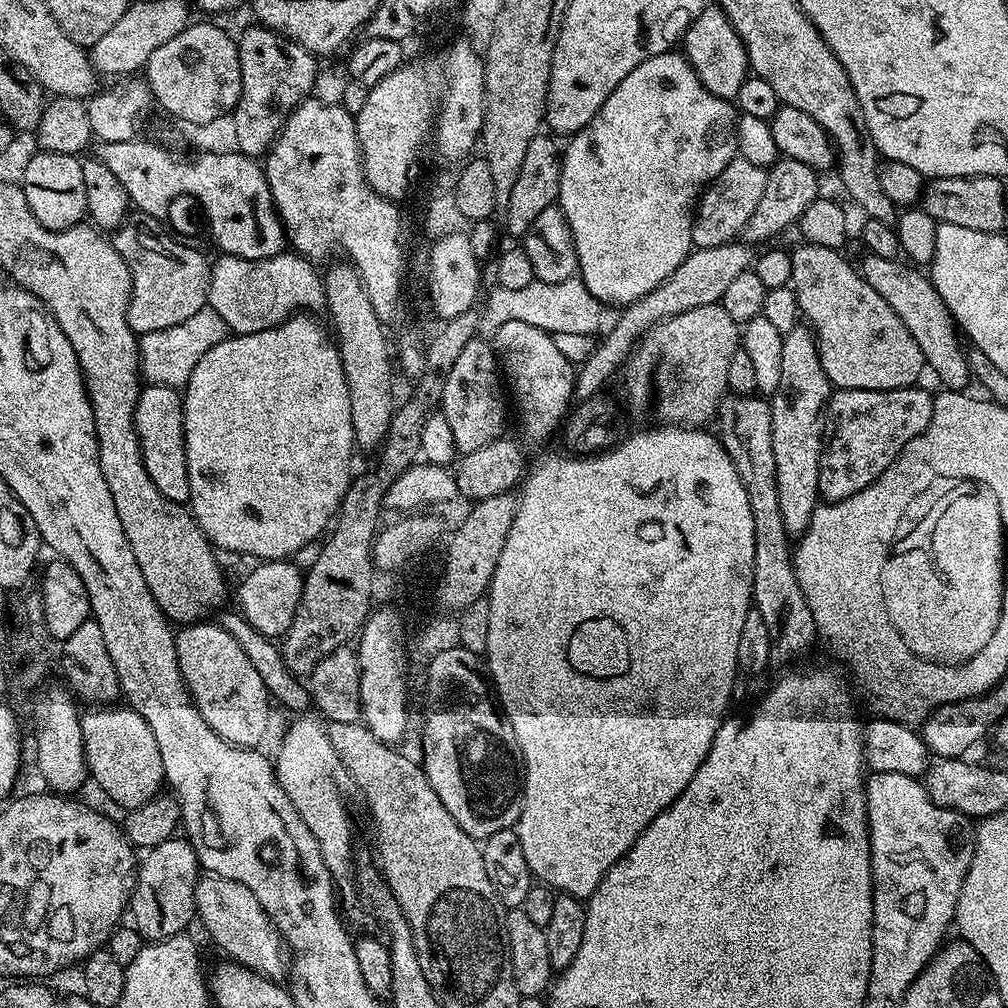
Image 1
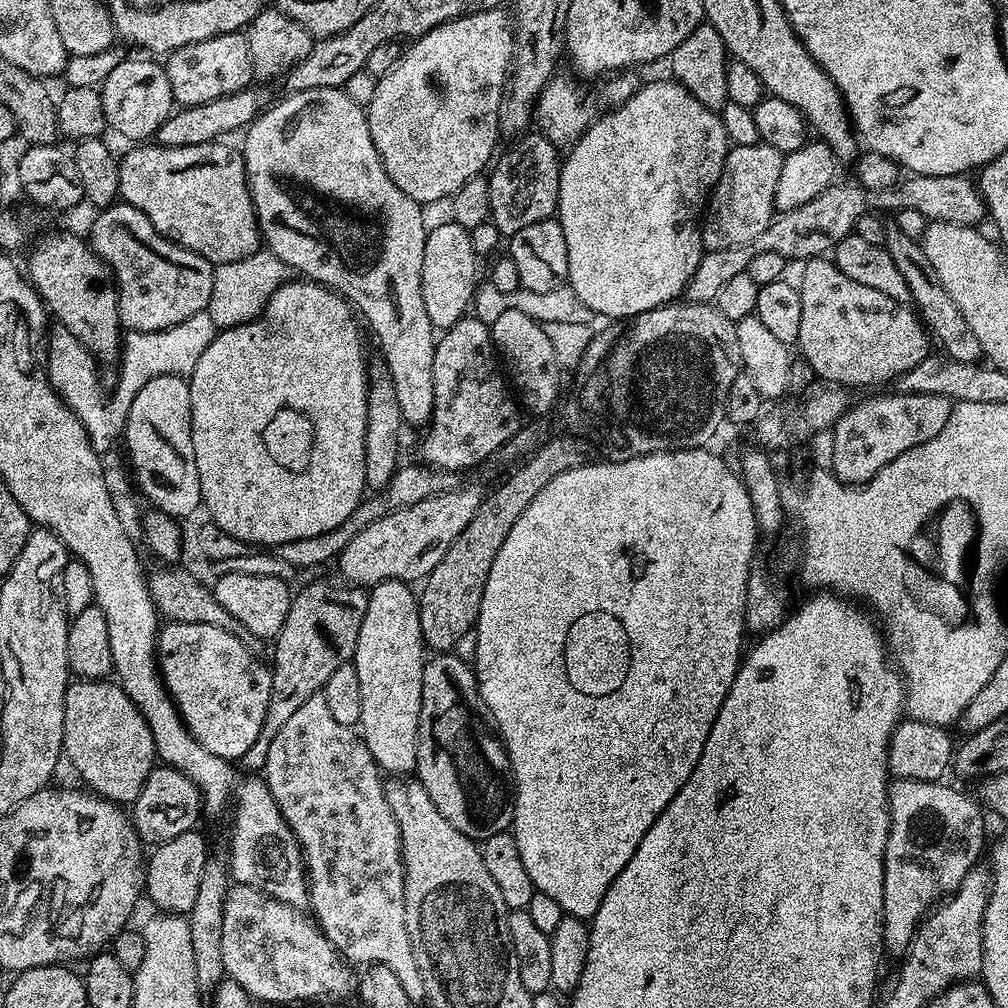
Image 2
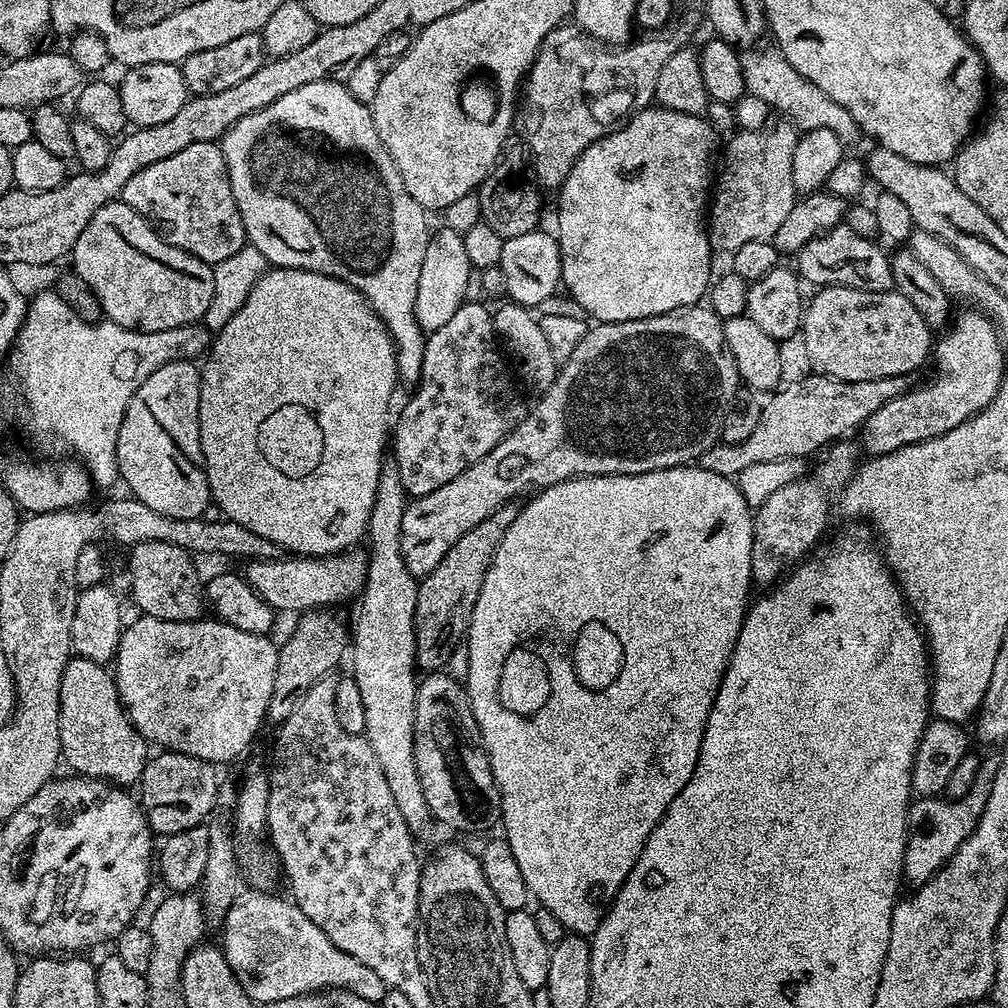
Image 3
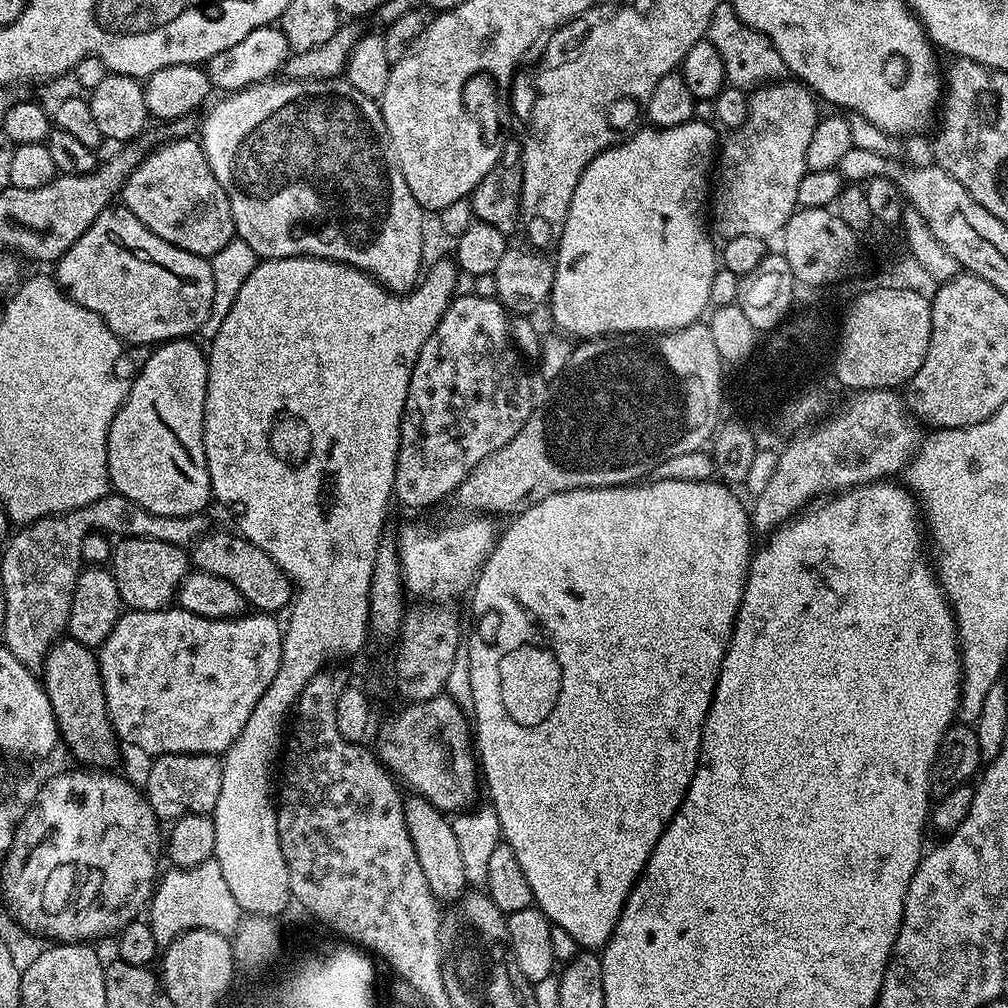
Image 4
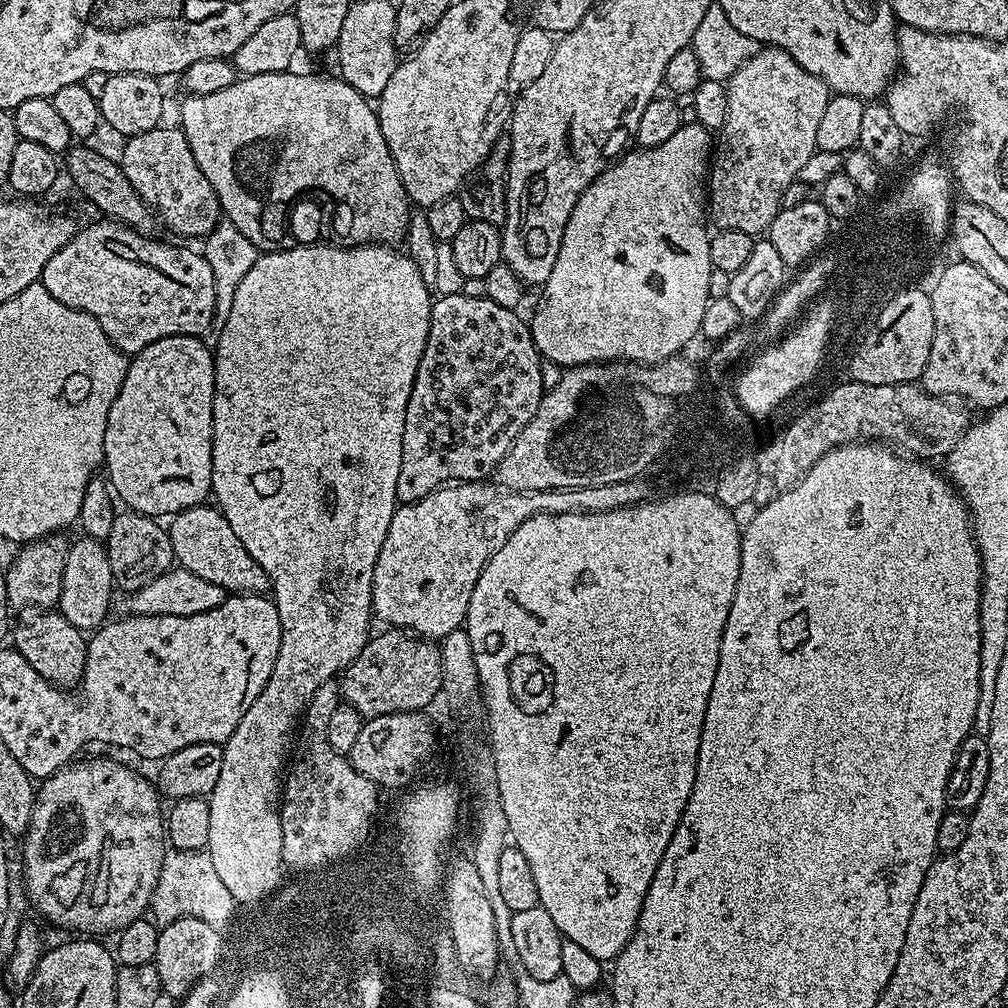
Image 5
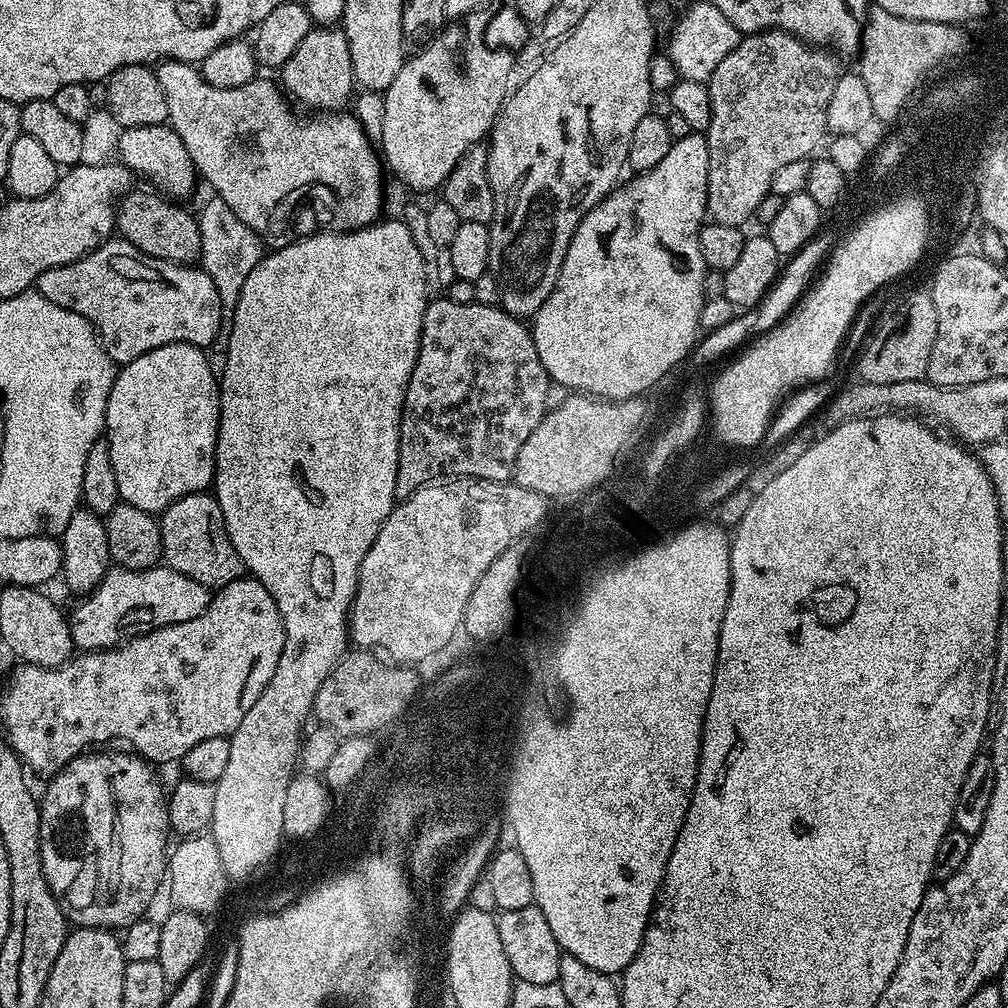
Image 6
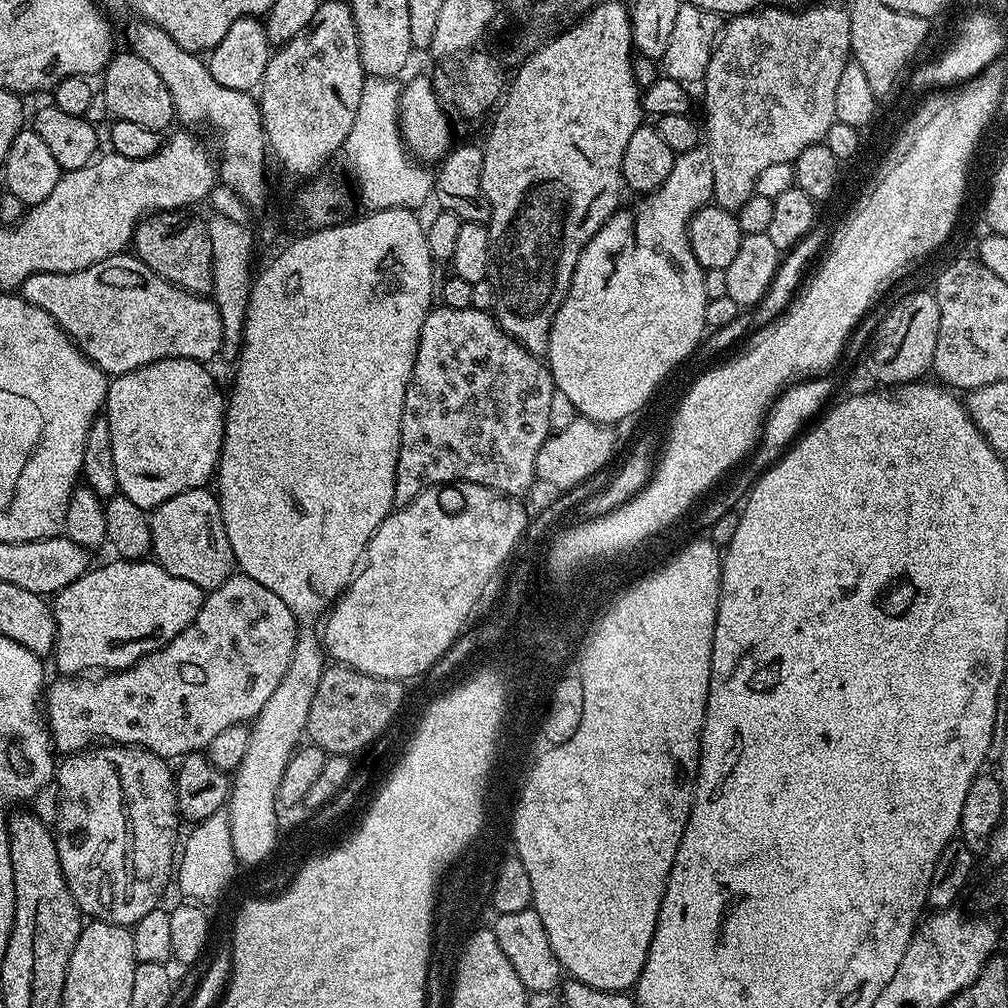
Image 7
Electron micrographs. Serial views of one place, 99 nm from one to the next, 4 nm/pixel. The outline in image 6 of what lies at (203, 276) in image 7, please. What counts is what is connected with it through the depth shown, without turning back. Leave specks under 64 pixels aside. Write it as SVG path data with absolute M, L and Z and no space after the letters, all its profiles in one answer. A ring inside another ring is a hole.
M132 190L127 193L119 201L116 210L116 227L115 231L119 233L123 240L130 242L138 250L142 250L142 254L146 254L150 258L158 258L166 262L174 262L175 264L191 265L193 262L199 261L200 247L202 246L202 238L200 237L200 221L195 215L192 216L184 208L179 208L179 203L173 202L171 199L165 198L163 195L152 192L136 192Z

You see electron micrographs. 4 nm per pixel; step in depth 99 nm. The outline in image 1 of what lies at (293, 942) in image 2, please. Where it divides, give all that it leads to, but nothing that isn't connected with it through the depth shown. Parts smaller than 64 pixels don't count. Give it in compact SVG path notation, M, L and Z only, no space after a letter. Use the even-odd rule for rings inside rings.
M204 874L196 881L196 916L204 923L212 940L225 952L229 961L254 970L270 980L279 981L286 972L286 945L272 920L258 906L258 898L230 878Z

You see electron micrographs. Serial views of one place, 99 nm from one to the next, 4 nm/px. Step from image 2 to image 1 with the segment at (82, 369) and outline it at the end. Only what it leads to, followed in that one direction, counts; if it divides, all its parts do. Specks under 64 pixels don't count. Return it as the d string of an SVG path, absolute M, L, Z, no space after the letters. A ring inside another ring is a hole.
M210 307L198 310L186 318L186 322L178 322L178 326L166 326L166 330L145 332L140 341L140 370L148 384L161 384L167 388L183 389L188 383L190 374L194 374L194 366L202 362L202 354L206 354L218 342L227 340L230 329L222 322L222 314Z

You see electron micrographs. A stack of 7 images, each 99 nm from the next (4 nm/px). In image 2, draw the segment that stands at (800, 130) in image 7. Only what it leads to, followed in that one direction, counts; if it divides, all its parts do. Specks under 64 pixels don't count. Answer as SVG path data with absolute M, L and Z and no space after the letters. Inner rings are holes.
M754 143L746 146L729 147L722 174L718 182L712 185L707 205L700 221L700 243L707 251L726 250L727 247L738 247L754 242L758 234L770 226L774 219L774 189L778 186L778 174L782 172L785 153L774 150L769 144Z

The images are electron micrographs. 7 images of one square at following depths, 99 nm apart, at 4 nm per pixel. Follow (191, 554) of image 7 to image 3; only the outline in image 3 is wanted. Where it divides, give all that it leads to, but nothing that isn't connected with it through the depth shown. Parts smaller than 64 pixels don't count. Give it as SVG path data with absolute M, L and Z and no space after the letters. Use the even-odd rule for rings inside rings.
M357 546L346 552L335 552L333 556L250 560L243 567L244 579L277 613L303 614L330 606L326 604L340 604L343 600L355 601L364 591L368 554L363 547Z

